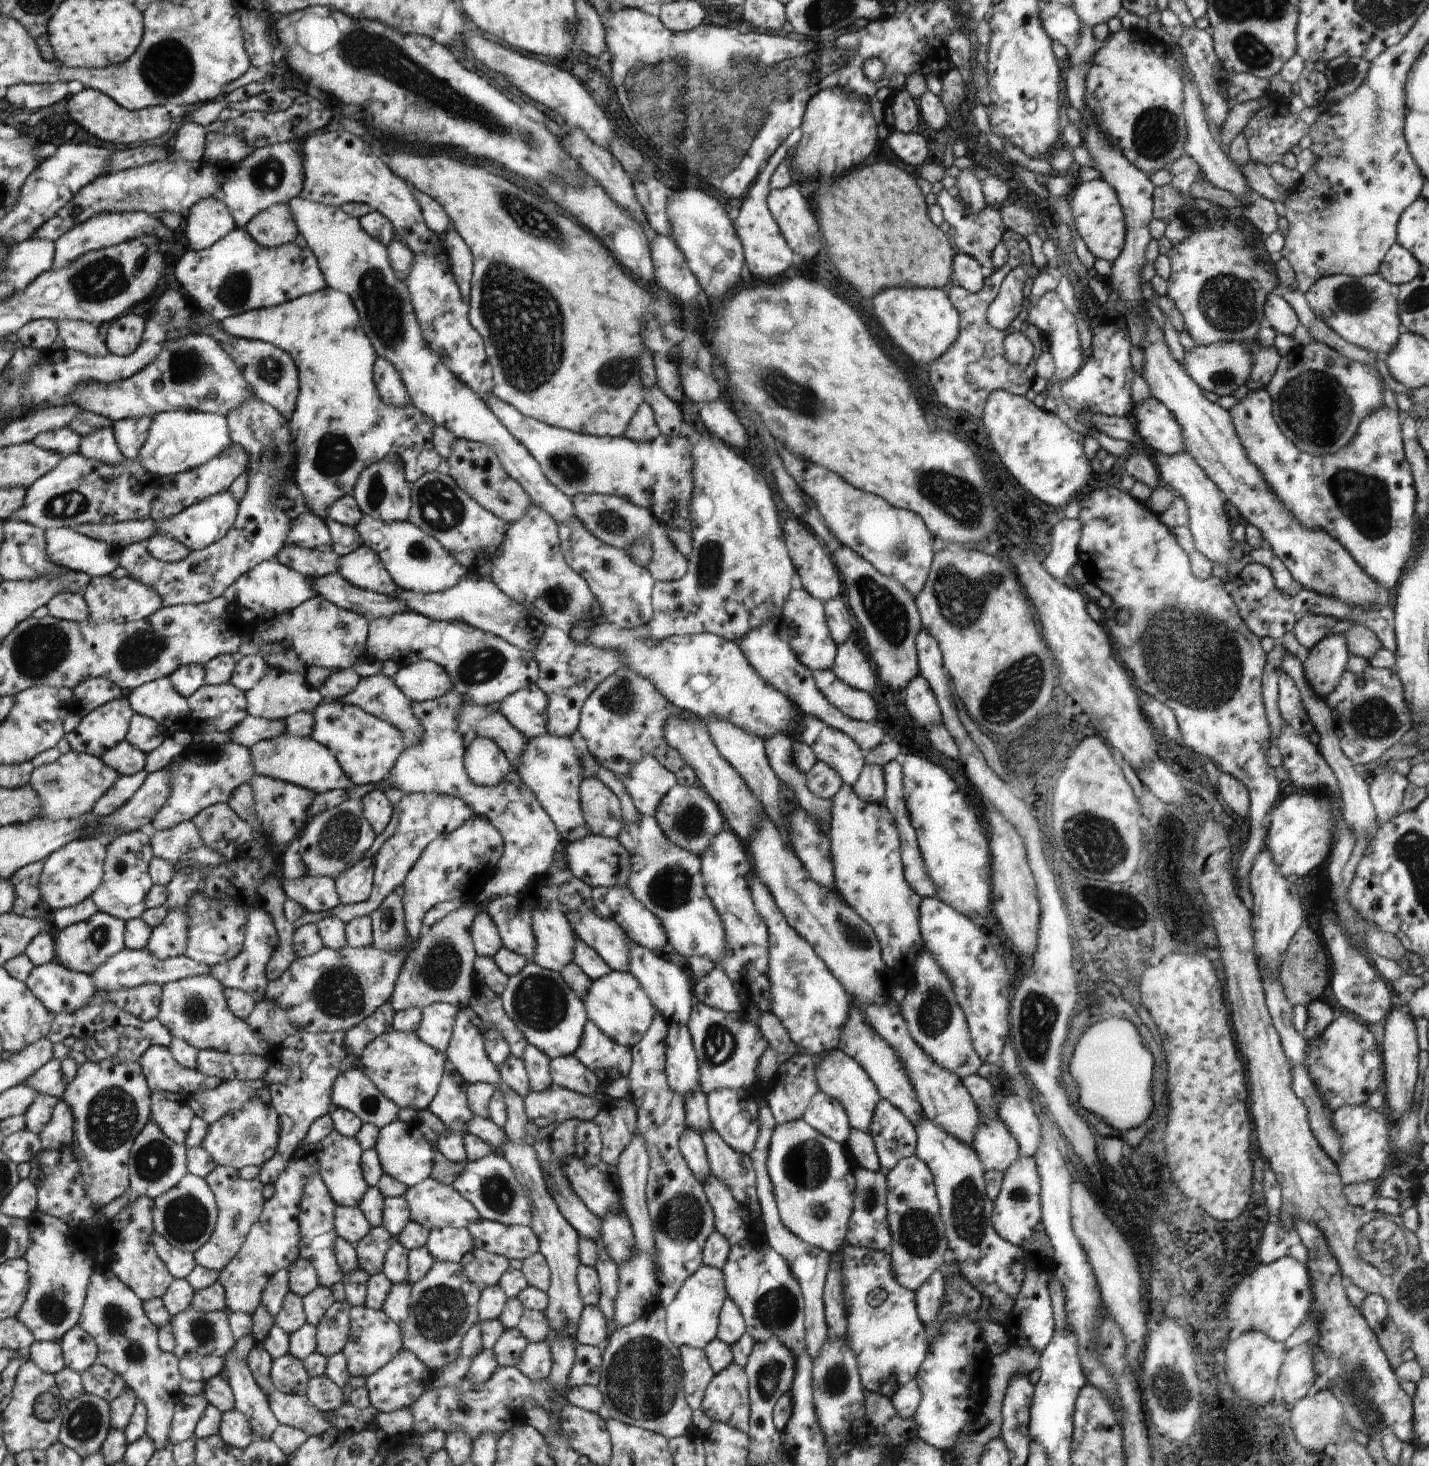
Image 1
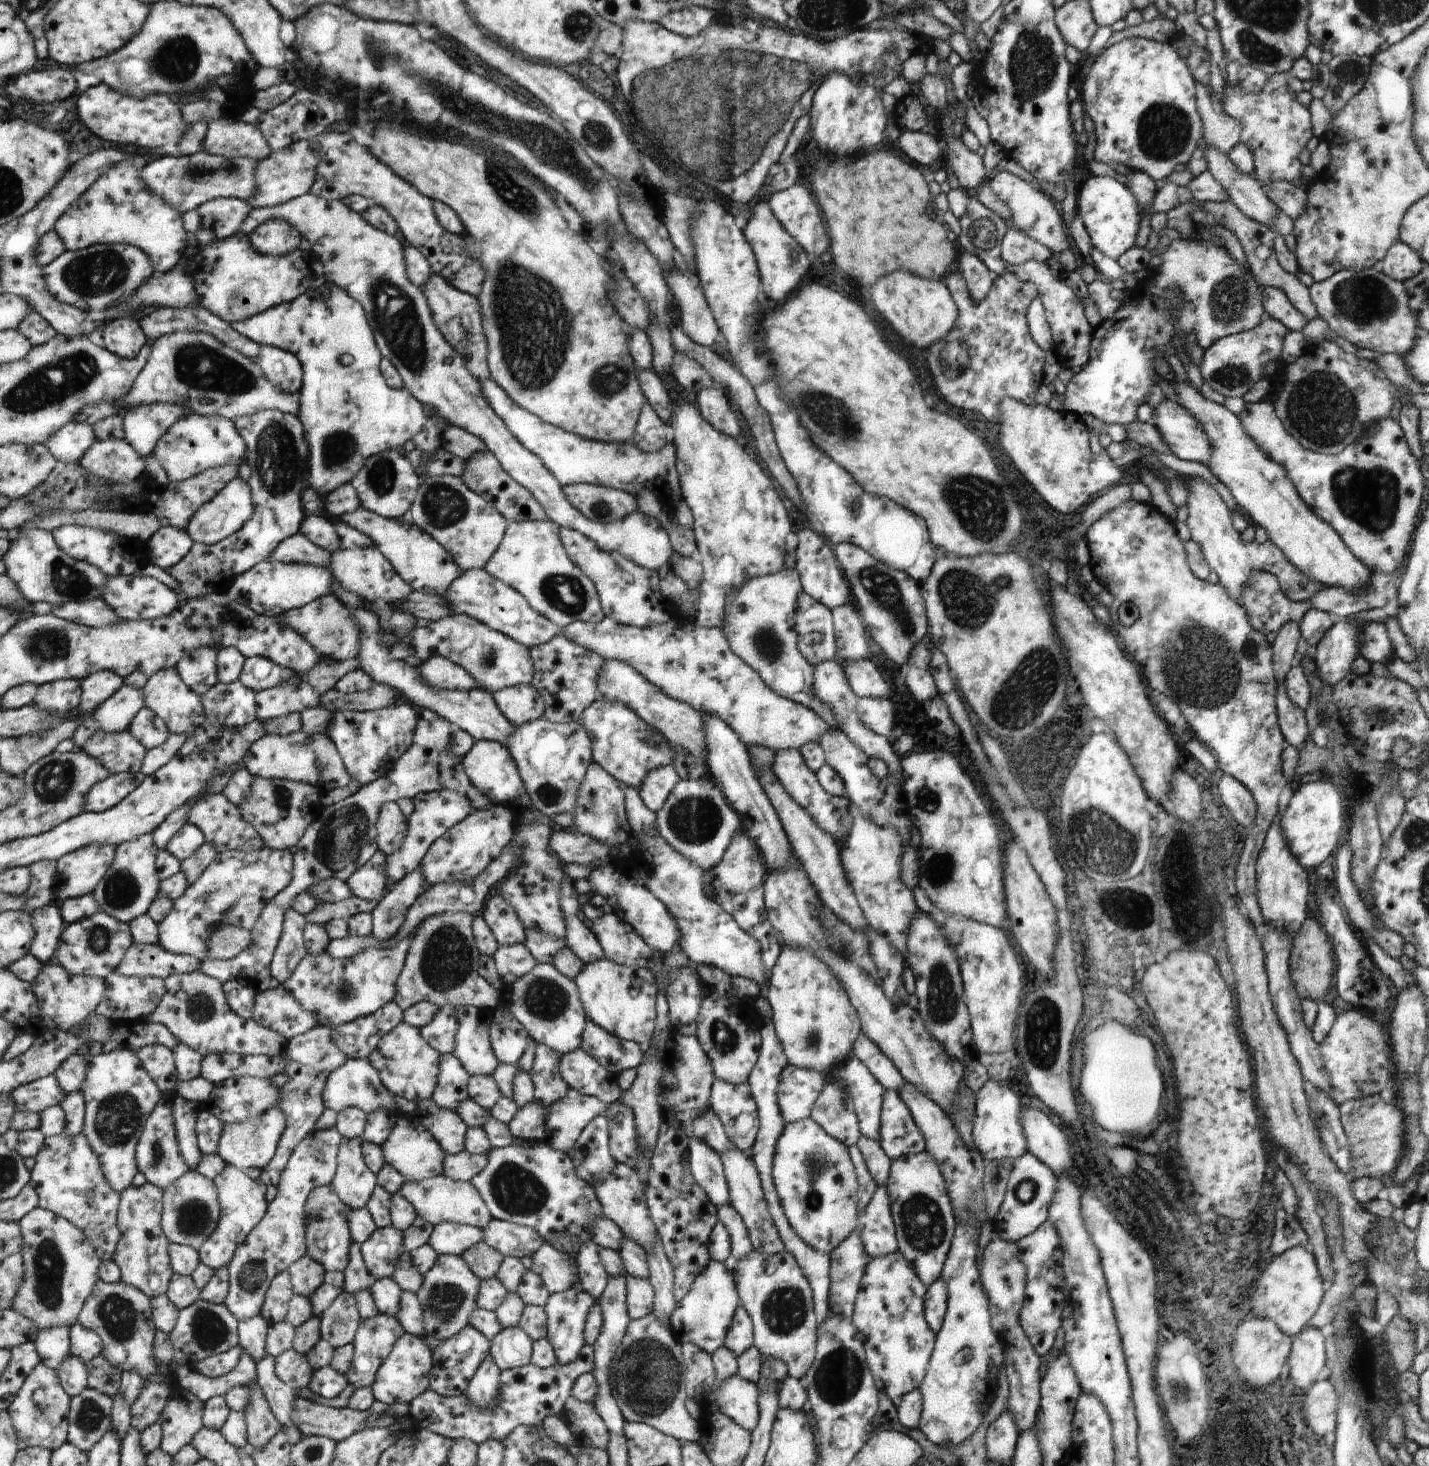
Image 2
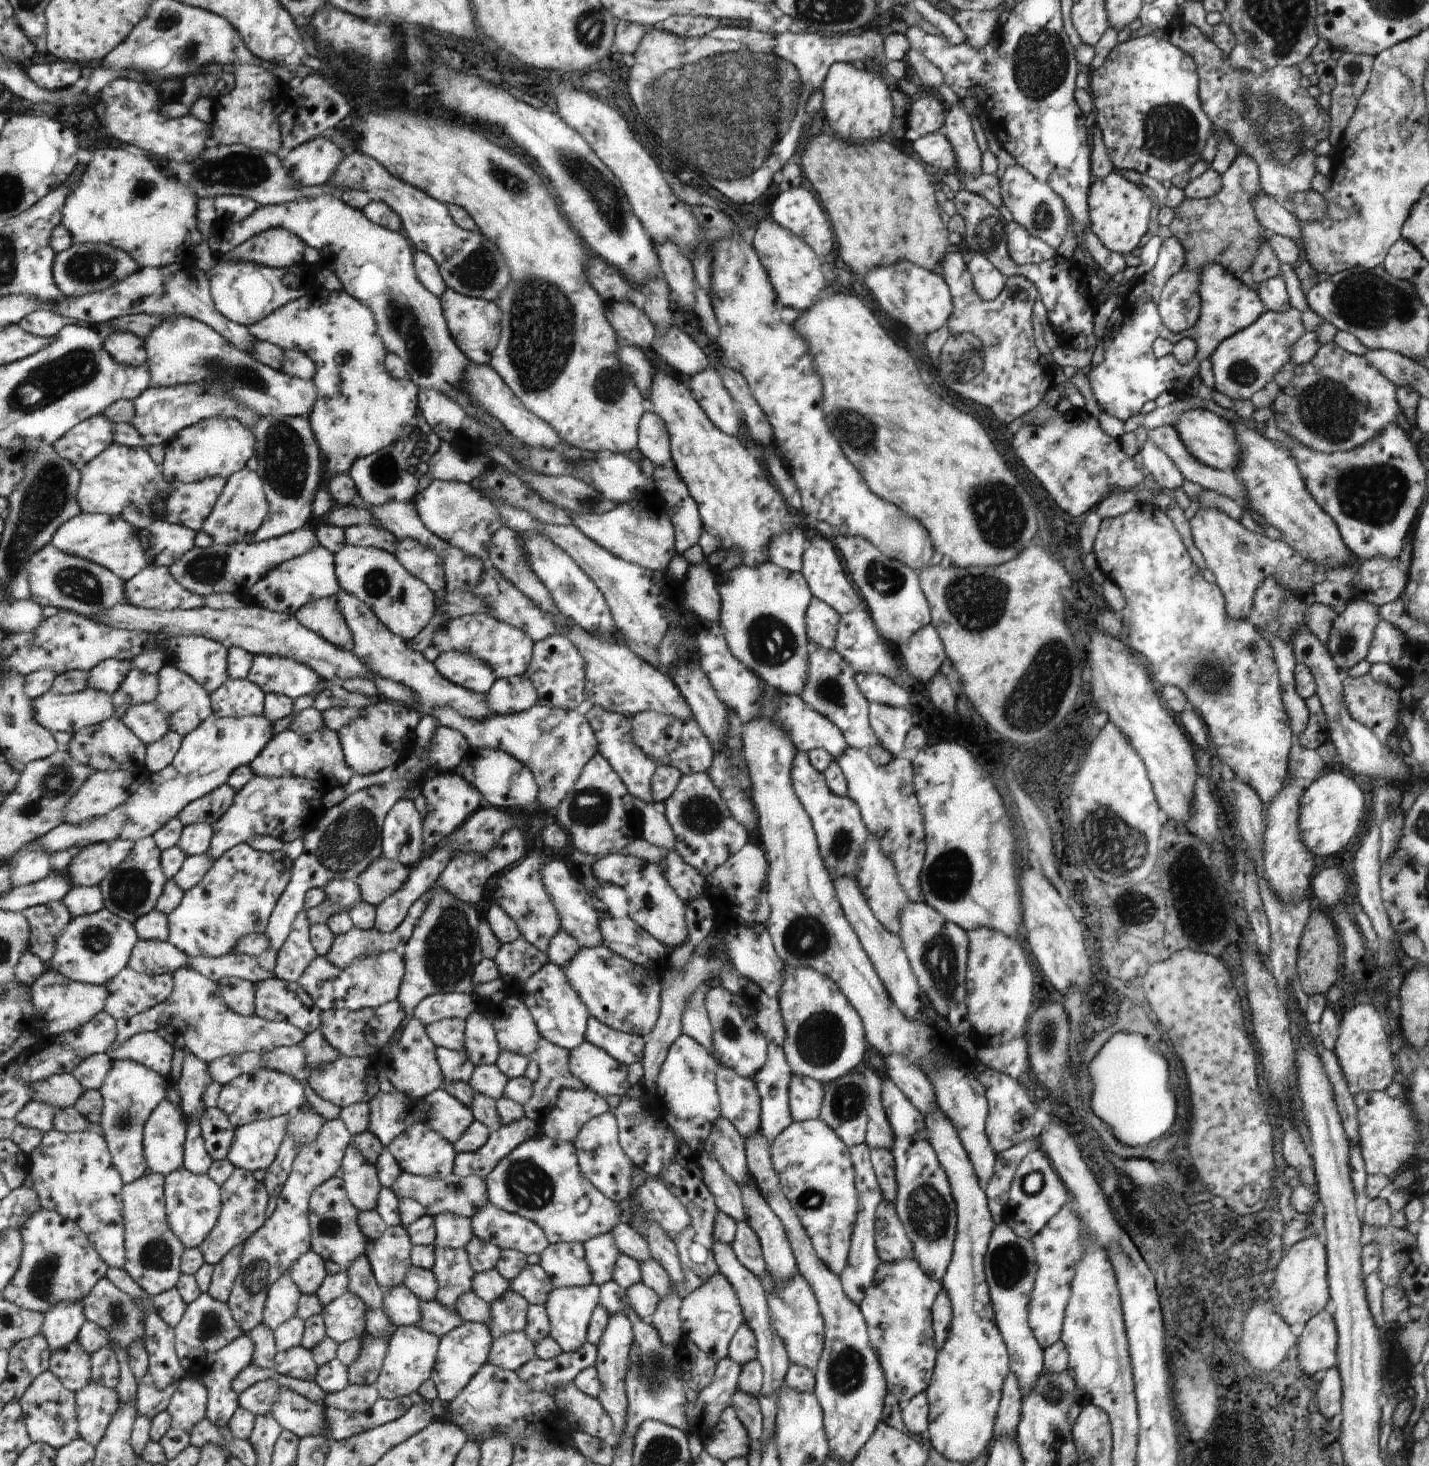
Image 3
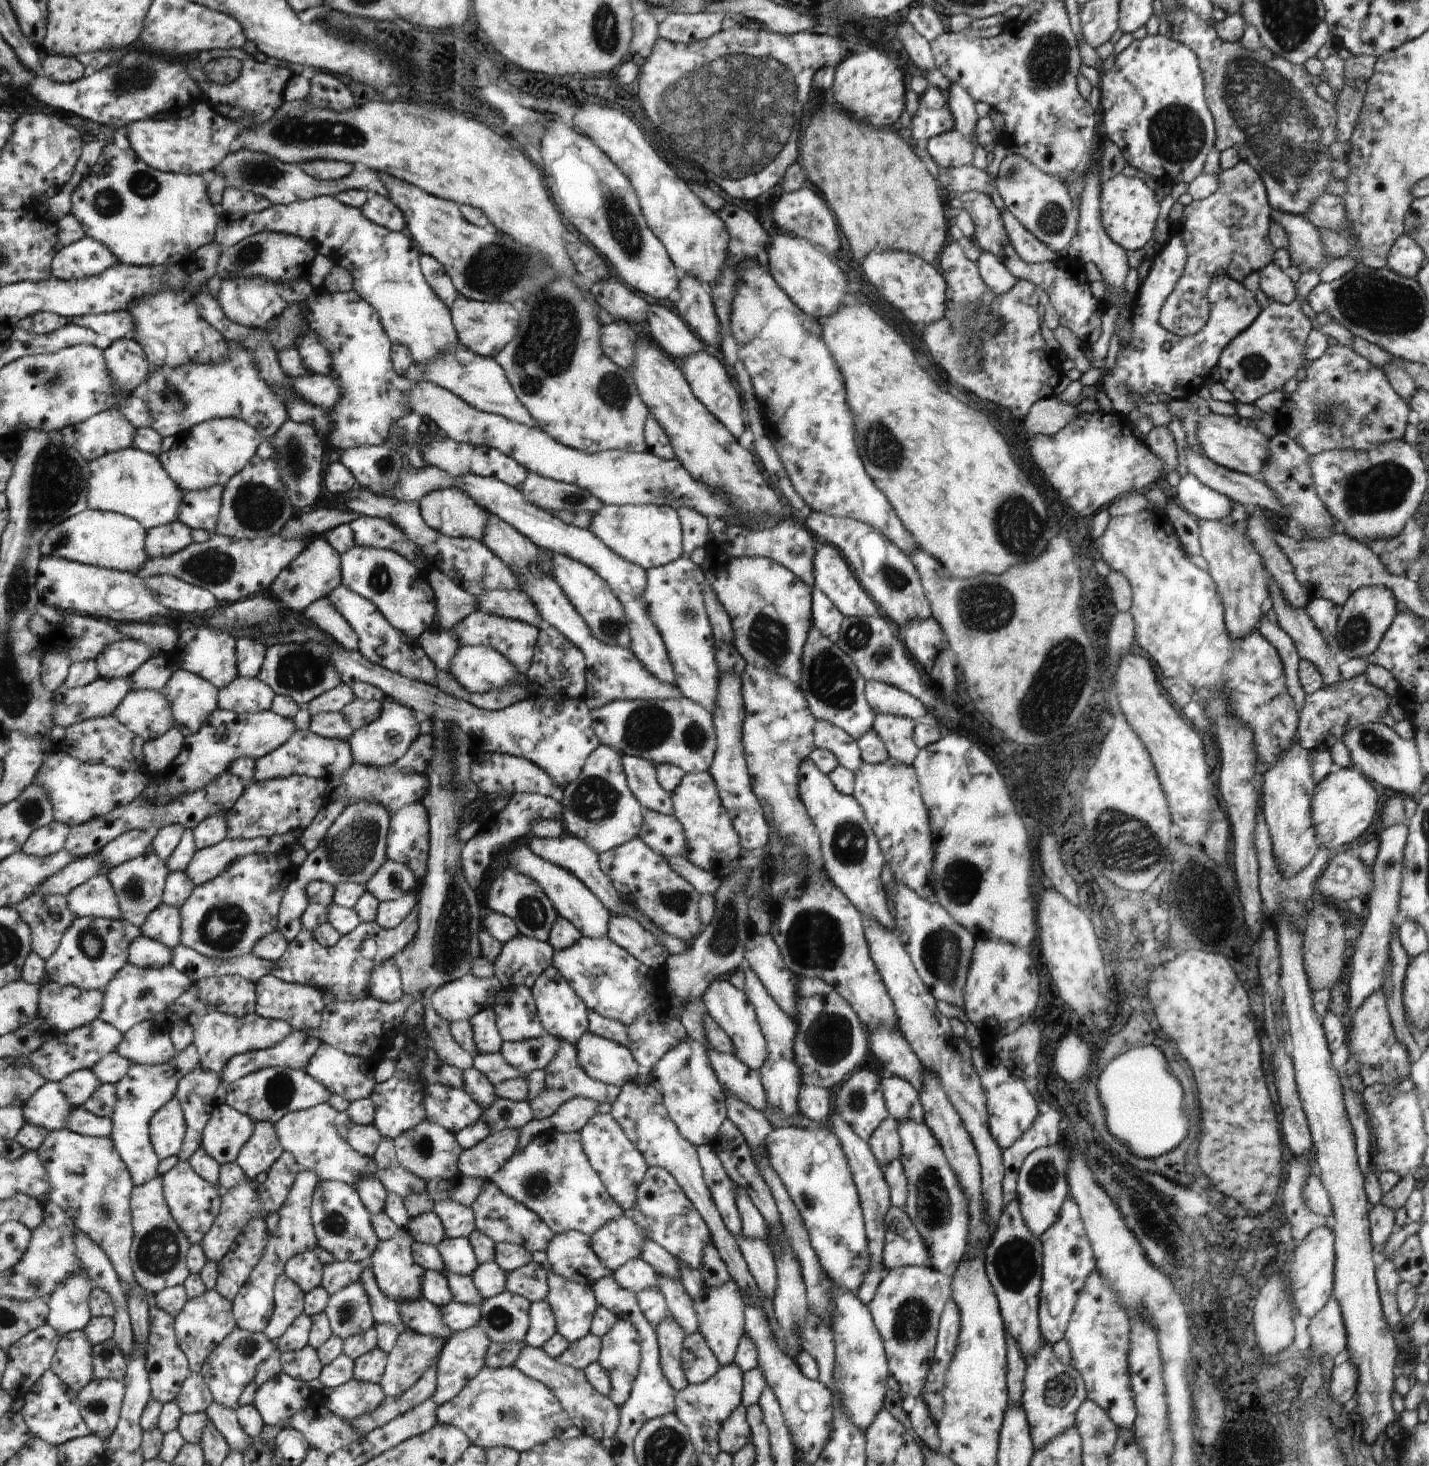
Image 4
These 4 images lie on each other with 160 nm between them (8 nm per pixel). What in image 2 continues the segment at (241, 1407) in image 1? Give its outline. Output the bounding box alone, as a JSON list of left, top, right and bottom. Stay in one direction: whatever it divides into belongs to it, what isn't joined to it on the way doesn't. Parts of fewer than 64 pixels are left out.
[243,1382,281,1450]

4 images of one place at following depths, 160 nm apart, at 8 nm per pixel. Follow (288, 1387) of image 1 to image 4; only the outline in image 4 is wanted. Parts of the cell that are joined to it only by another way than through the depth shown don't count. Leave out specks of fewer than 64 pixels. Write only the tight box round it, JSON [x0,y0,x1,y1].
[279,1345,323,1383]

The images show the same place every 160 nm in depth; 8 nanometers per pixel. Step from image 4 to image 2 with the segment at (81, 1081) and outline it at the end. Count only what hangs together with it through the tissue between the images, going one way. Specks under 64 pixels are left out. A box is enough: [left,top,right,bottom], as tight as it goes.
[12,1075,66,1113]

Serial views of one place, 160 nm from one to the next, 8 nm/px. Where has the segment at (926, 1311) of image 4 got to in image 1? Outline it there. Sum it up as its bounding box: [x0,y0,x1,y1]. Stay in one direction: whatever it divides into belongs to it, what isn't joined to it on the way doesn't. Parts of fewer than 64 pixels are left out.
[841,1242,929,1399]

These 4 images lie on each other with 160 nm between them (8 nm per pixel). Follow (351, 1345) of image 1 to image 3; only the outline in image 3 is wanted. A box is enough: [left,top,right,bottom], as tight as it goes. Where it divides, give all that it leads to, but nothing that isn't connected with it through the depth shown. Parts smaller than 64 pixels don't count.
[347,1331,388,1385]

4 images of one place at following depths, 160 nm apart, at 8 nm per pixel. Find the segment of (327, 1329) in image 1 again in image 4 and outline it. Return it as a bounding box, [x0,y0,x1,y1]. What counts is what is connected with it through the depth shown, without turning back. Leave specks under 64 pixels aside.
[323,1280,376,1340]

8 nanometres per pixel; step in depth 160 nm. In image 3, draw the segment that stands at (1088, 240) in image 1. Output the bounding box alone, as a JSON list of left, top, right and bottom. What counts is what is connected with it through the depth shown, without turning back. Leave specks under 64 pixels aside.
[1087,172,1152,253]

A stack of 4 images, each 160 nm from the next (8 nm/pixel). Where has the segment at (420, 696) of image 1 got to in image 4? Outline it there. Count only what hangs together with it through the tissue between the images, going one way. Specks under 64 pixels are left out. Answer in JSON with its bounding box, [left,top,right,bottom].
[449,645,520,694]

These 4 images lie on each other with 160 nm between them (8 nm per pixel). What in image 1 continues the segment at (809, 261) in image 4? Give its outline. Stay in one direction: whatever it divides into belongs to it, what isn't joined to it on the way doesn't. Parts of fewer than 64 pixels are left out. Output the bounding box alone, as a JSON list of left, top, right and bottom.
[736,152,792,280]

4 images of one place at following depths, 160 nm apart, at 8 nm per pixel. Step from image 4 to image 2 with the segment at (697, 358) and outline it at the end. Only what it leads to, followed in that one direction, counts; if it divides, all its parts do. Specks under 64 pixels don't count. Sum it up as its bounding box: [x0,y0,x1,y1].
[697,386,740,439]

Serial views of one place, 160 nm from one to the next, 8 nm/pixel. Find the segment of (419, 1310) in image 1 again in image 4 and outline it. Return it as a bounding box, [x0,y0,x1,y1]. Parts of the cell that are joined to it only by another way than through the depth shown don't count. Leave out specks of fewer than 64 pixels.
[435,1236,479,1276]

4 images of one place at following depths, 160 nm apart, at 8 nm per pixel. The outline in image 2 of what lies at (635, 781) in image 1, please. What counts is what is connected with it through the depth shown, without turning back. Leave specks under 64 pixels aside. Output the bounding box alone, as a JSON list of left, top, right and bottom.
[637,765,678,813]

